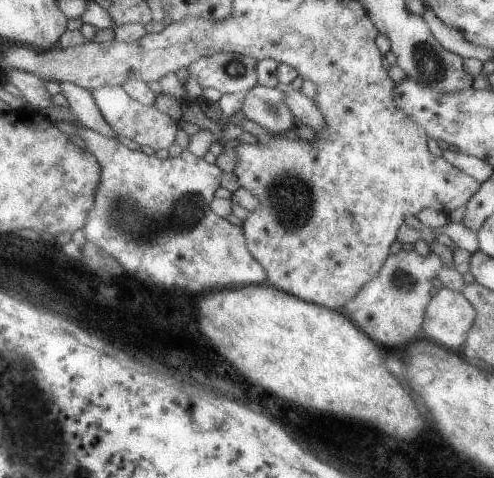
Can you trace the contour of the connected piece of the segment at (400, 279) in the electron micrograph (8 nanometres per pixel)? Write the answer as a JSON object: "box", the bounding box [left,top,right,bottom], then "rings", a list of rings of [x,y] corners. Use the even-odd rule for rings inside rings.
{"box":[344,249,447,353],"rings":[[[415,249],[390,254],[377,277],[363,286],[350,305],[345,304],[344,313],[350,314],[354,323],[372,339],[396,353],[402,350],[402,345],[421,336],[426,310],[433,298],[430,293],[432,279],[437,278],[437,271],[444,267],[447,266],[433,251],[426,256],[418,254]]]}

